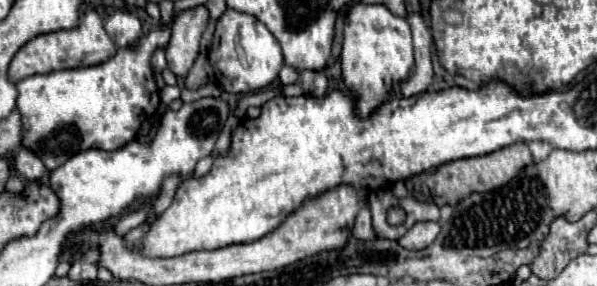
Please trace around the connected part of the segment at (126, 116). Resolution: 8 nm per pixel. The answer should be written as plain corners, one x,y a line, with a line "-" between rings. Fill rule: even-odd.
174,18
168,24
158,24
148,34
140,36
138,42
134,42
126,48
118,48
116,56
104,64
76,68
76,70
60,70
60,72
50,72
50,74
34,74
34,76
28,76
28,78
16,82
16,88
18,88
16,108
20,110
22,120
24,120
22,146
32,148
40,156
44,166
48,170
52,170
52,168
58,168
60,164
64,164
76,152
84,152
90,148
112,152
112,150
120,150
120,148
124,148
124,144
136,140
142,124
160,106
160,96
158,96
158,88
154,82
154,72
152,72
150,60
158,48
168,46
170,36
172,36
172,24
174,24

